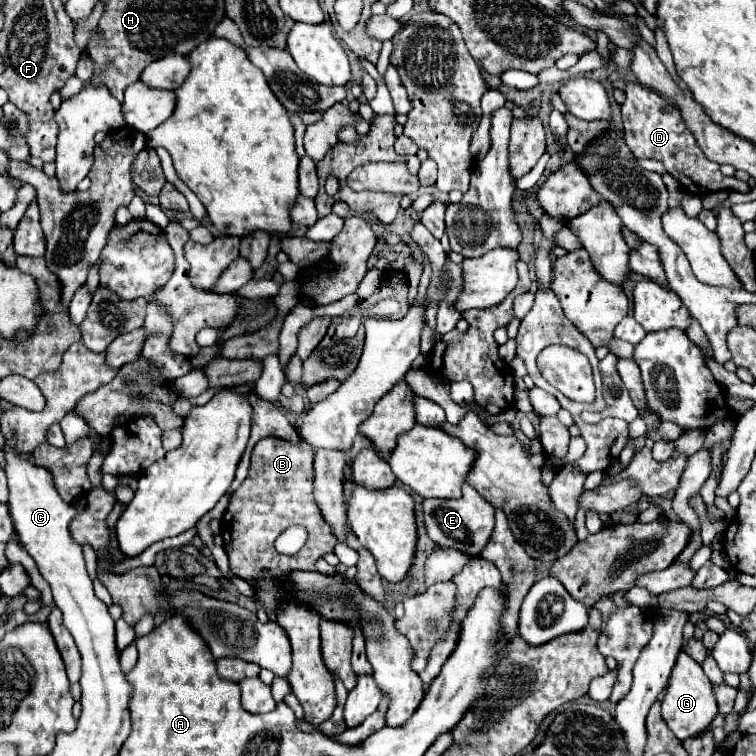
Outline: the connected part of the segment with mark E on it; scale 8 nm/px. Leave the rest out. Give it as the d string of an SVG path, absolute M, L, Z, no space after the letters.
M463 484L461 498L423 498L423 522L427 528L429 538L435 544L441 544L445 548L455 548L467 554L481 554L483 544L487 544L487 536L491 536L493 528L493 506L475 492L469 484Z

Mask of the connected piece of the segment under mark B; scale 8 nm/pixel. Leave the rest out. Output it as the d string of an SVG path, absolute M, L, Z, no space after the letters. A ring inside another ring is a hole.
M261 438L255 444L249 476L229 496L229 506L221 518L221 536L231 572L247 582L259 578L265 568L277 576L291 570L315 570L315 560L333 552L337 540L327 524L323 524L323 516L319 516L313 500L313 450L309 444L287 444L283 438ZM293 524L305 526L309 538L295 556L283 556L275 550L273 542Z

